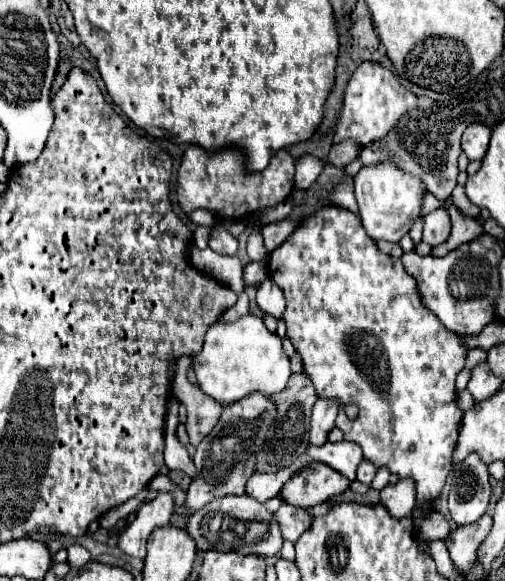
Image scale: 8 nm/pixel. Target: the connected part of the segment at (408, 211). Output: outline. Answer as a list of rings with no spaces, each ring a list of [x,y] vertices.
[[[381,163],[363,167],[353,181],[355,181],[355,199],[359,203],[361,223],[371,239],[399,241],[405,233],[409,233],[413,217],[421,215],[419,207],[421,207],[421,195],[425,191],[425,185],[417,177],[403,173],[391,163]]]

